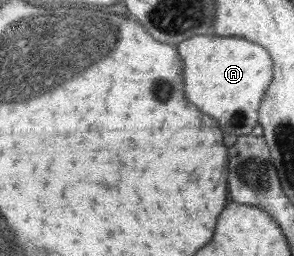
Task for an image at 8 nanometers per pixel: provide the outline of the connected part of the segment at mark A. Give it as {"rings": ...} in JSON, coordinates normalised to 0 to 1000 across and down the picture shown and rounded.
{"rings":[[[656,141],[602,172],[629,250],[629,375],[684,438],[745,469],[759,516],[854,523],[874,430],[929,305],[925,238],[895,180],[772,141]]]}

